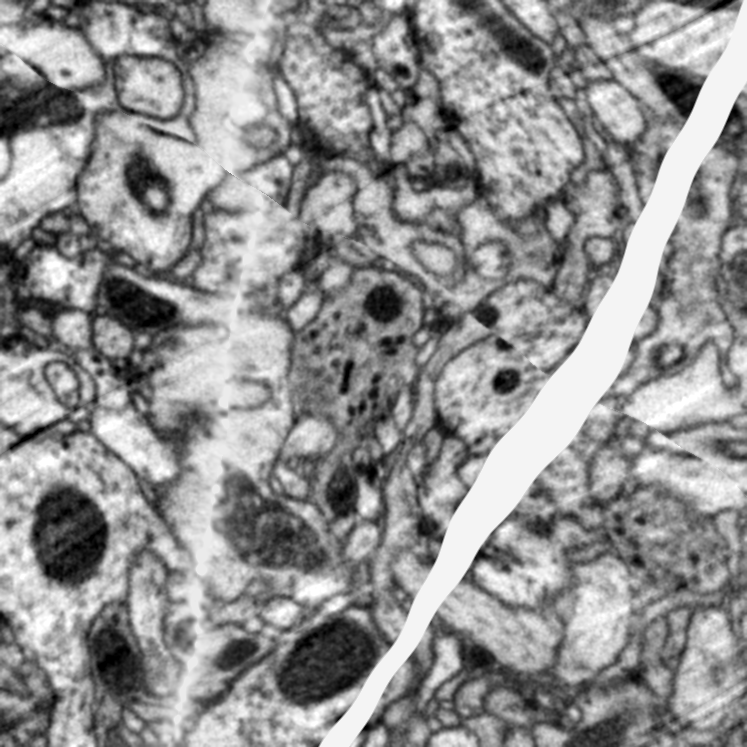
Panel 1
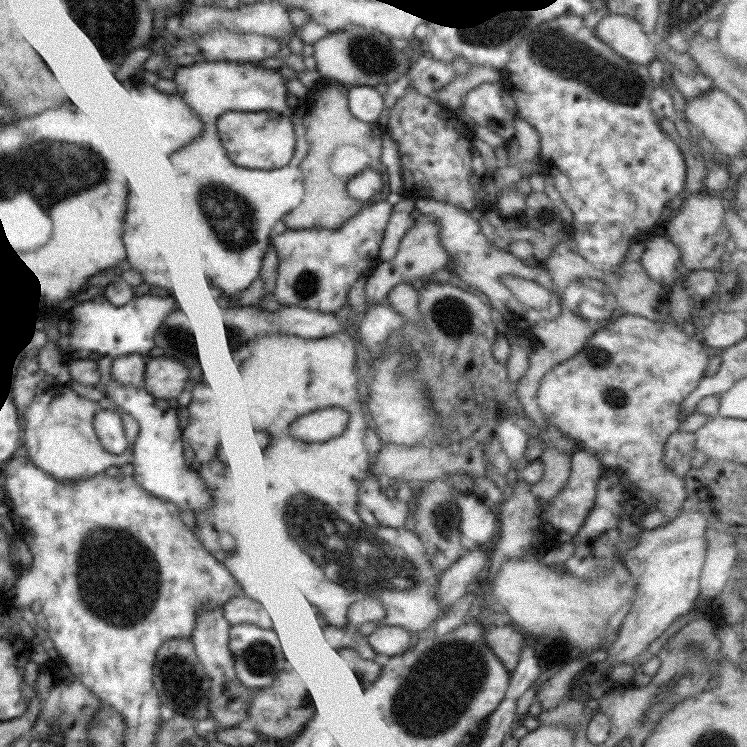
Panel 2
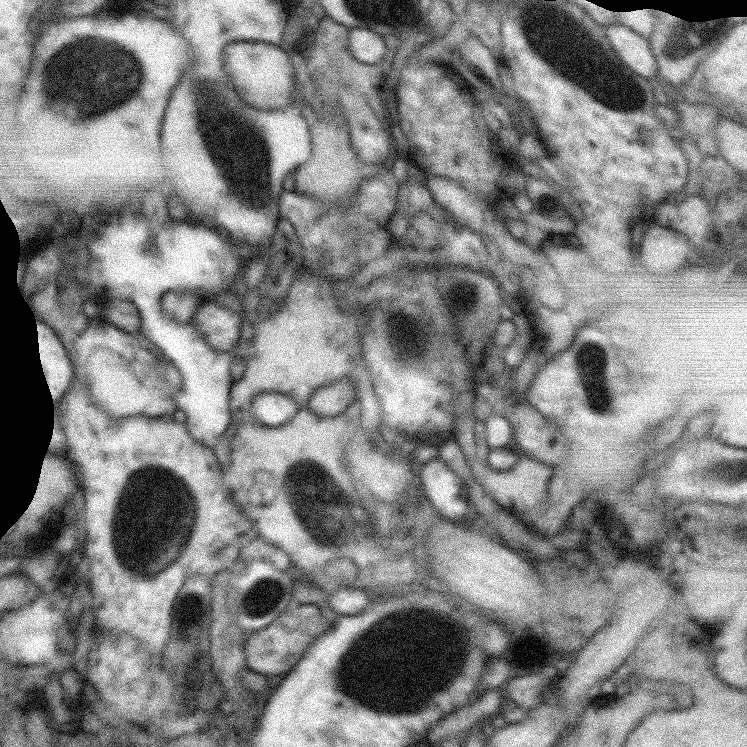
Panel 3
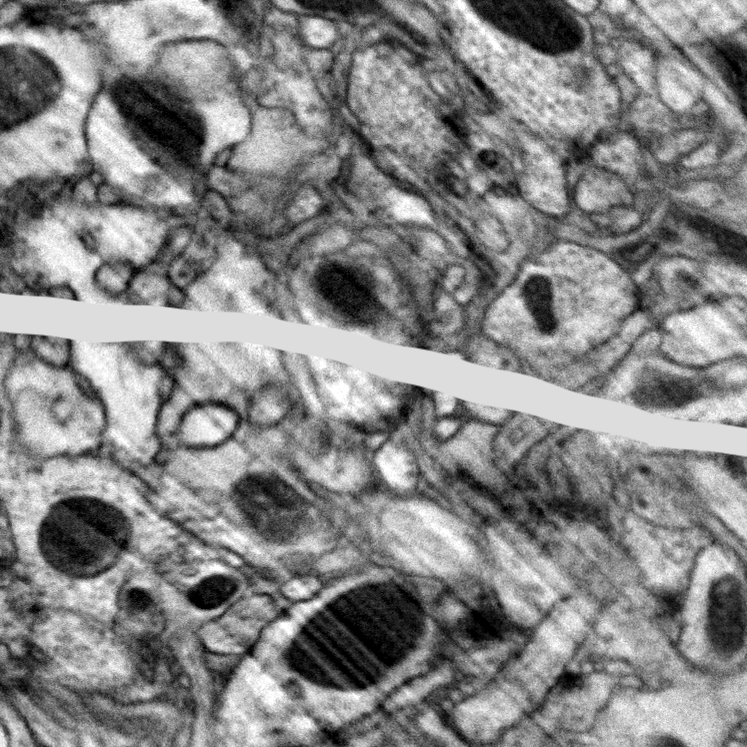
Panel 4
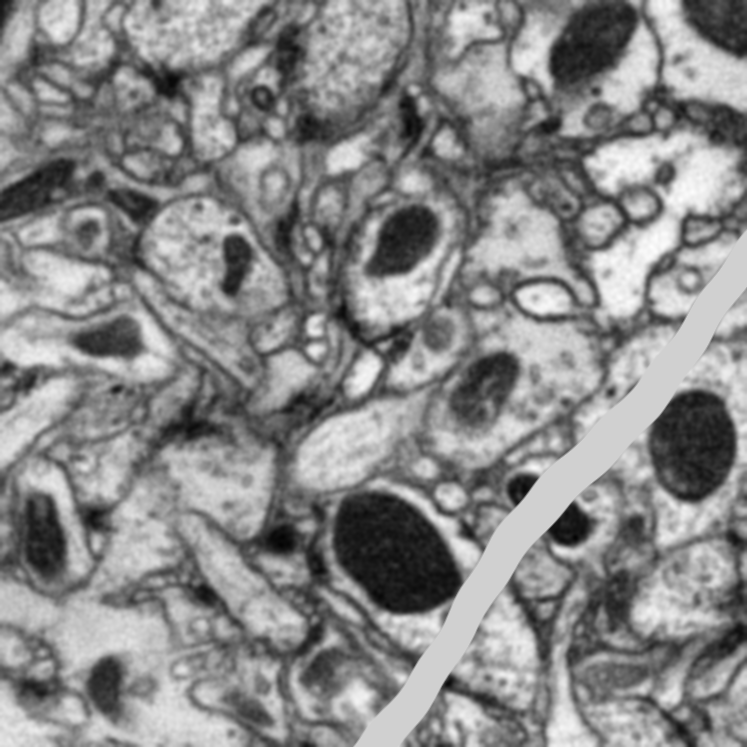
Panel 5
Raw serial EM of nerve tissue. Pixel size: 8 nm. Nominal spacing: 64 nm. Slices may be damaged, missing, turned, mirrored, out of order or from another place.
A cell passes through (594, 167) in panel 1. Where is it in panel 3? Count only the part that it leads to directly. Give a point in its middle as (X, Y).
(692, 153)

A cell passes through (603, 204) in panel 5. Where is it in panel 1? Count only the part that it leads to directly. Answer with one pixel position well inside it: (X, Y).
(112, 338)

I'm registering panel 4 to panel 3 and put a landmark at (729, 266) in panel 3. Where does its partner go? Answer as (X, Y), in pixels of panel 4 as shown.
(663, 205)

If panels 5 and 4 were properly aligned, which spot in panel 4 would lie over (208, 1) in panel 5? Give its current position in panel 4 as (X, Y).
(532, 73)

